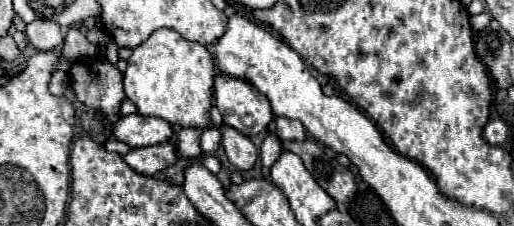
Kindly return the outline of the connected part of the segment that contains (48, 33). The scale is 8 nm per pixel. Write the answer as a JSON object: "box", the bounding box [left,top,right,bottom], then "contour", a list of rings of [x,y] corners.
{"box":[25,19,63,51],"contour":[[[37,19],[27,25],[25,31],[31,45],[39,51],[53,51],[63,45],[63,31],[55,21],[49,19]]]}

